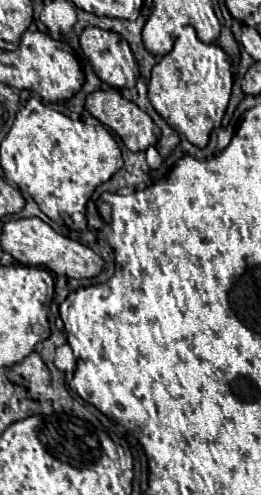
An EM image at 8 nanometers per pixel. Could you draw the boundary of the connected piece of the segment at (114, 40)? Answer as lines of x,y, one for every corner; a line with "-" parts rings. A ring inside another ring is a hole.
86,27
80,35
80,47
94,73
104,83
116,89
132,89
136,85
138,63
122,35
98,27

